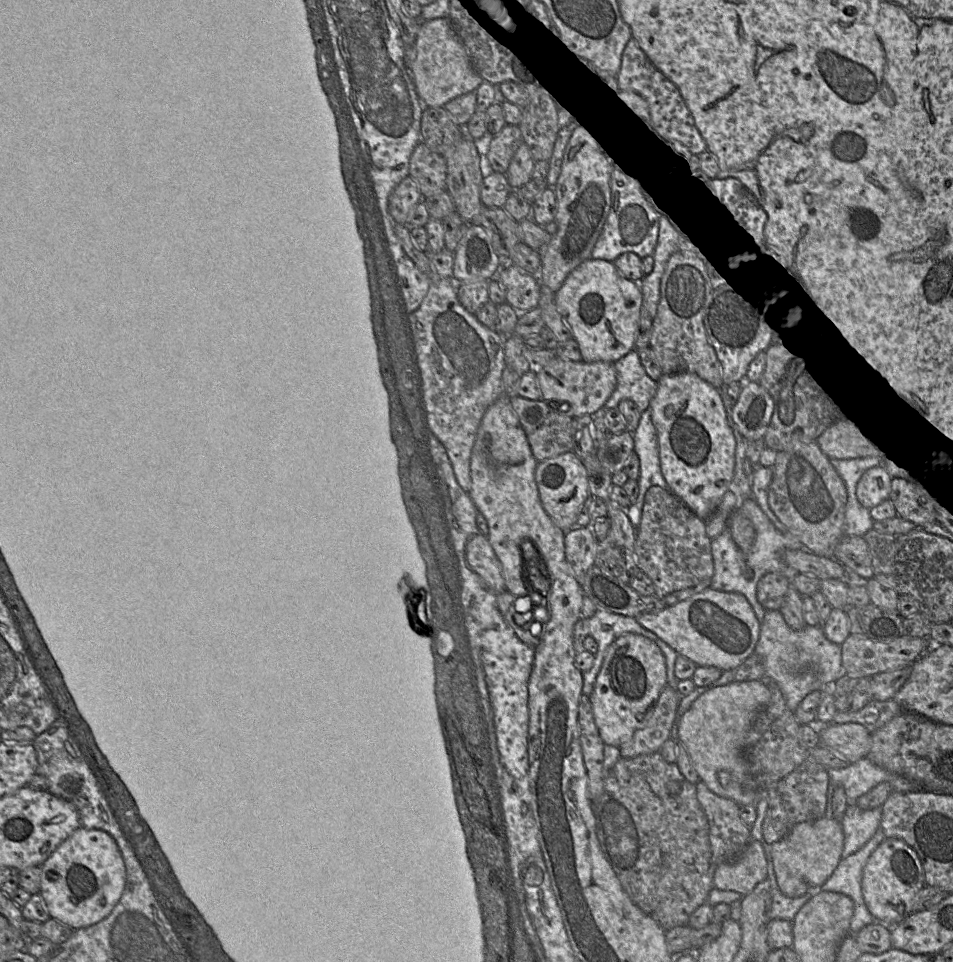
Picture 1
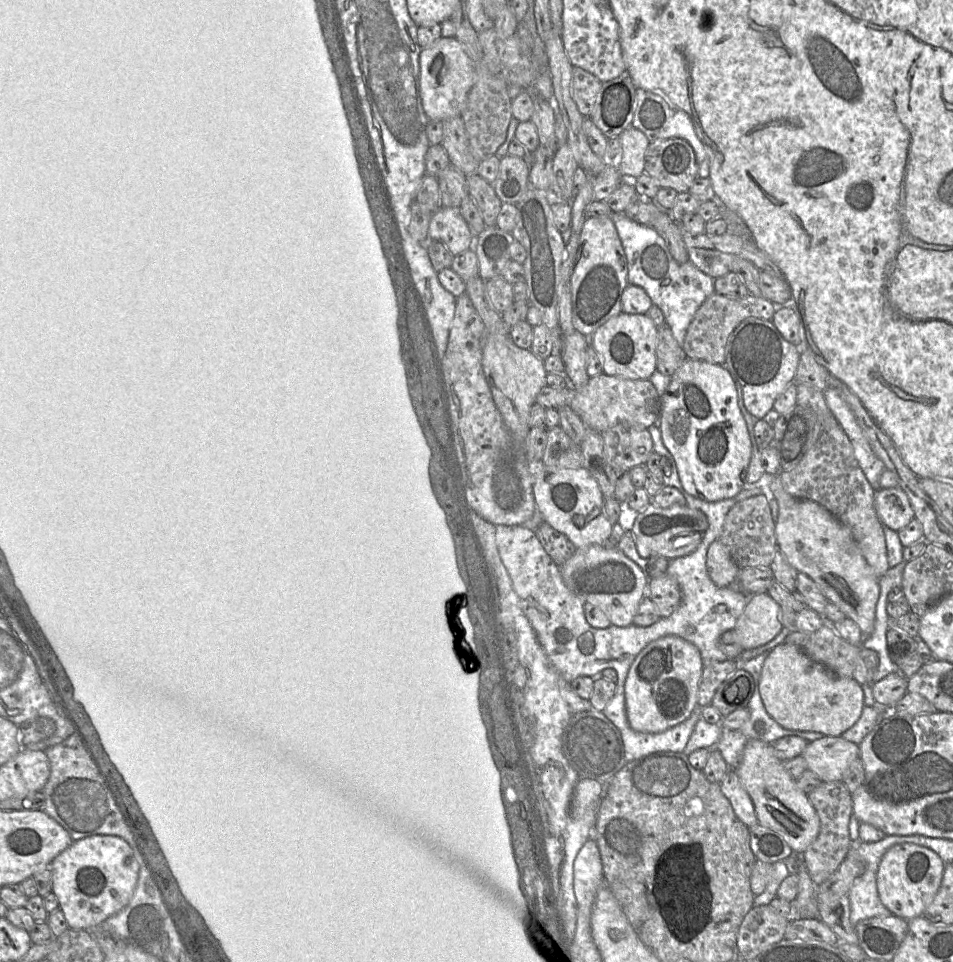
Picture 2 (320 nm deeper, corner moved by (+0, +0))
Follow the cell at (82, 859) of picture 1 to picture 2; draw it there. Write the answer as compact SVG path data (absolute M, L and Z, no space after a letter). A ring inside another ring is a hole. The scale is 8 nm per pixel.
M95 835L73 841L54 858L50 871L52 893L57 897L59 909L63 912L68 927L73 930L91 931L130 902L137 884L139 866L131 848L122 838L114 835Z

